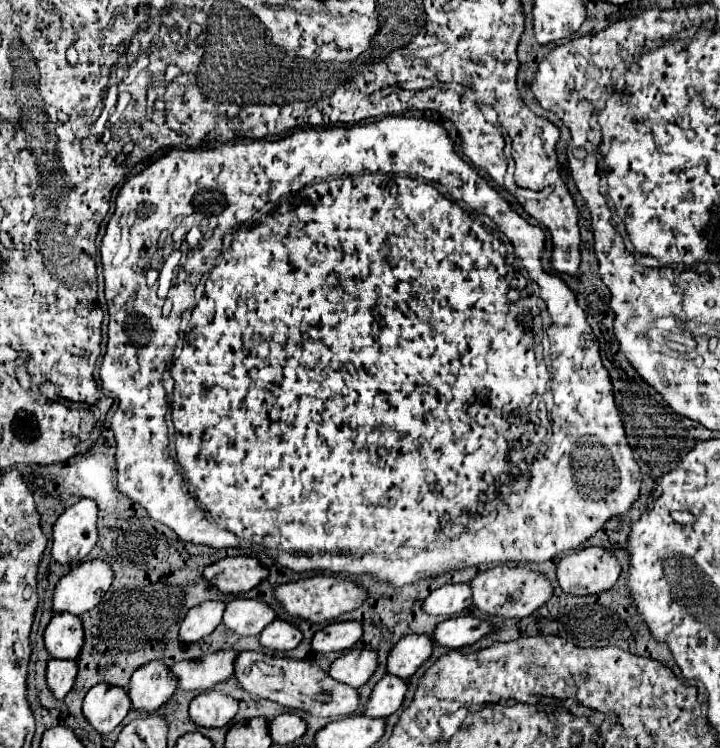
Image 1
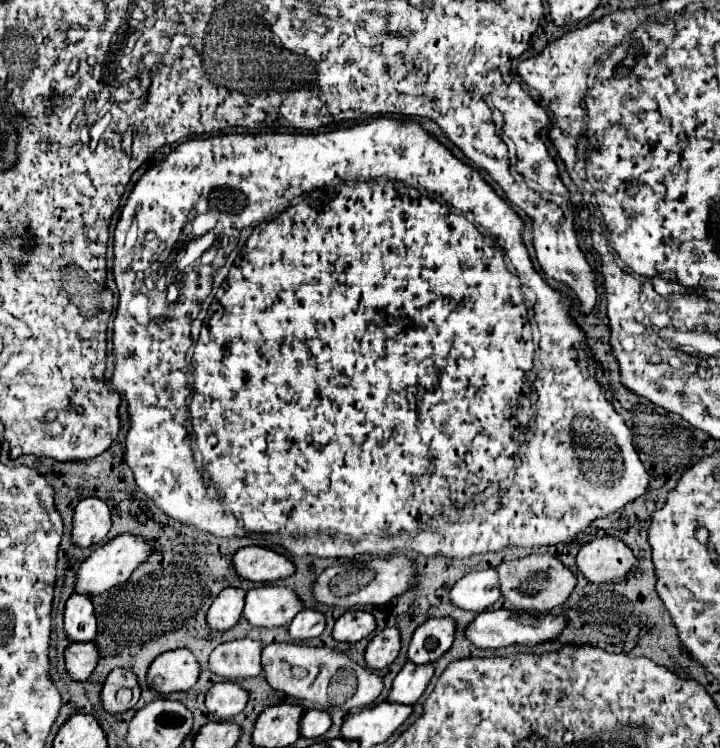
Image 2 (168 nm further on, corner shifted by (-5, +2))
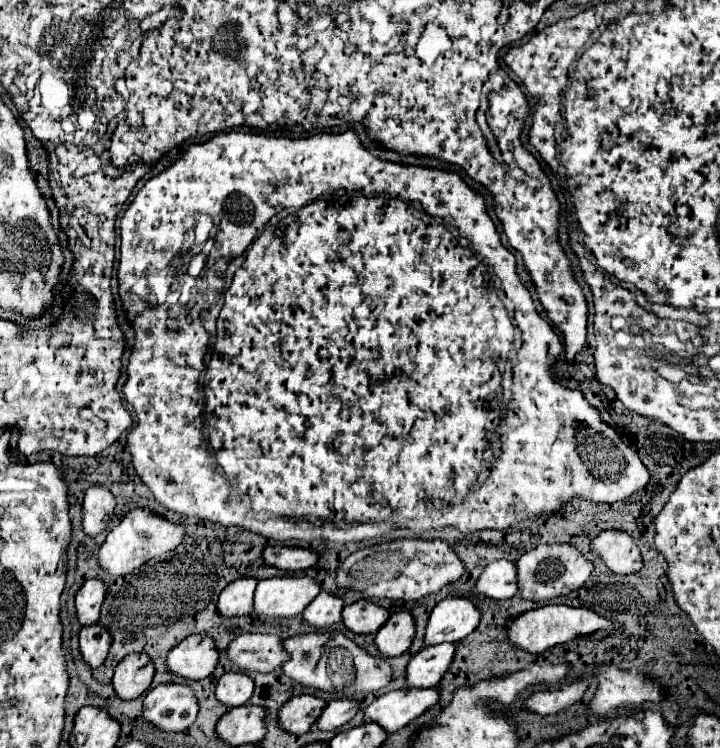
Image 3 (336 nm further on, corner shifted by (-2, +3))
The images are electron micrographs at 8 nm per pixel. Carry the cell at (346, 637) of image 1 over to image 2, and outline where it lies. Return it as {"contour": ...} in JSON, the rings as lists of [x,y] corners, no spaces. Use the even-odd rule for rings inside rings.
{"contour":[[[352,609],[352,611],[346,611],[342,617],[338,617],[334,625],[334,639],[356,643],[368,637],[374,629],[376,629],[376,619],[372,613]]]}

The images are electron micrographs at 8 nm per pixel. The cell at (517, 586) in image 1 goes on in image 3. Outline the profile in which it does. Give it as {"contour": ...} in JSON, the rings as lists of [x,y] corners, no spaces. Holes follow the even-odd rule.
{"contour":[[[539,544],[537,548],[529,550],[527,554],[523,554],[517,562],[517,582],[519,582],[519,596],[523,600],[531,600],[531,602],[547,602],[555,596],[565,596],[571,590],[583,586],[583,582],[589,578],[593,564],[587,562],[573,546],[567,544],[551,544],[551,546],[543,546]]]}

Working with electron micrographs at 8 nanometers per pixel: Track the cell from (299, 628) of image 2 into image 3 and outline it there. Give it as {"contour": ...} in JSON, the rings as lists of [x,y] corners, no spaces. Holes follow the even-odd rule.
{"contour":[[[321,592],[305,610],[303,610],[303,622],[311,628],[325,628],[335,622],[341,622],[341,610],[343,600],[335,598],[331,594]]]}

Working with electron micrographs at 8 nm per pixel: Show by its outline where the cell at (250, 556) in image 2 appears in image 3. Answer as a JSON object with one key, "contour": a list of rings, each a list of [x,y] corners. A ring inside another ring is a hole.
{"contour":[[[265,546],[263,562],[283,572],[297,572],[313,566],[317,562],[317,554],[303,548],[287,548],[287,546]]]}

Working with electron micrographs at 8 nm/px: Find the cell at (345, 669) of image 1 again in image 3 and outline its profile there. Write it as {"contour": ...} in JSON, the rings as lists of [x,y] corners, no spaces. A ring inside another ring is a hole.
{"contour":[[[401,610],[401,612],[391,614],[385,626],[377,630],[375,646],[381,652],[381,656],[395,658],[395,656],[401,656],[411,646],[413,636],[415,636],[413,616]]]}

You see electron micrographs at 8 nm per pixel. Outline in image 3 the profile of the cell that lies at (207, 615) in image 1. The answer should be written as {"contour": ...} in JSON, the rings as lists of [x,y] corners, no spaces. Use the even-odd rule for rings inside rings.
{"contour":[[[241,578],[231,582],[223,592],[219,594],[217,610],[225,618],[245,616],[253,612],[253,592],[255,592],[257,580],[255,578]]]}

